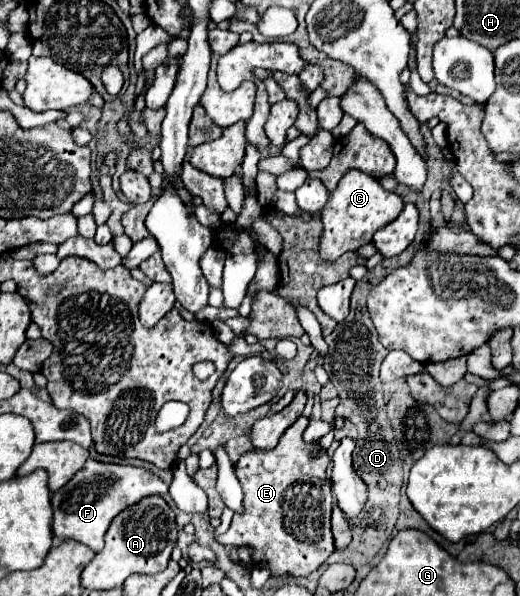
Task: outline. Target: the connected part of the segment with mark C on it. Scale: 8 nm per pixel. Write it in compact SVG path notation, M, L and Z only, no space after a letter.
M349 169L345 177L341 177L337 189L331 193L329 203L321 211L323 235L319 253L325 261L335 261L347 251L357 251L361 245L373 241L373 233L387 223L391 223L403 209L403 197L395 191L387 191L375 177L369 173L361 173L359 169Z

